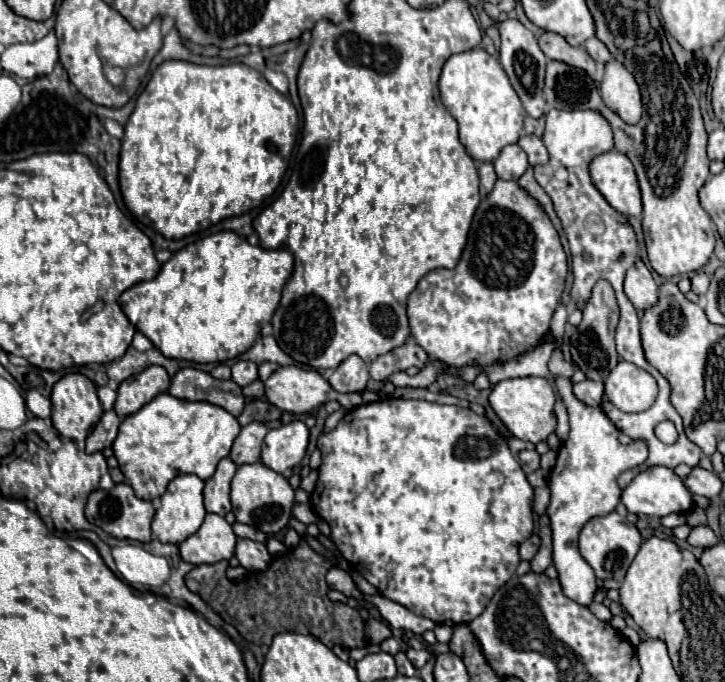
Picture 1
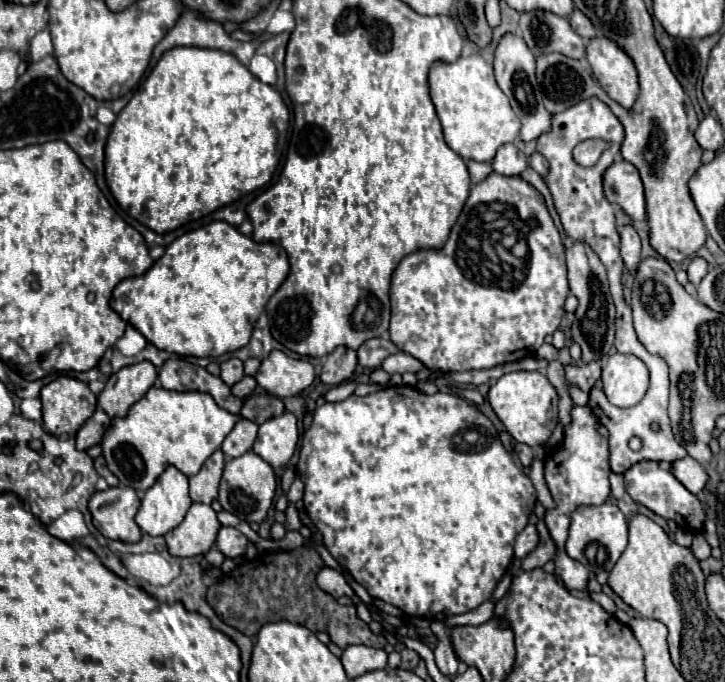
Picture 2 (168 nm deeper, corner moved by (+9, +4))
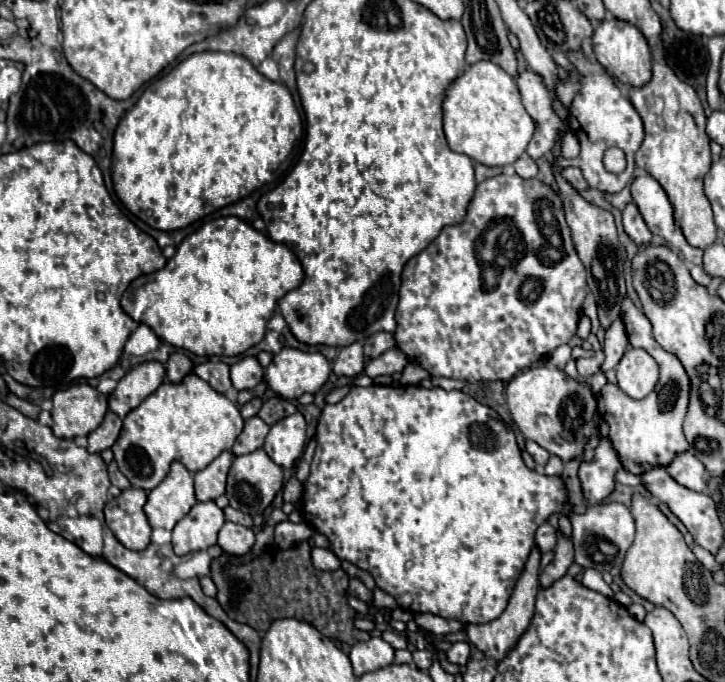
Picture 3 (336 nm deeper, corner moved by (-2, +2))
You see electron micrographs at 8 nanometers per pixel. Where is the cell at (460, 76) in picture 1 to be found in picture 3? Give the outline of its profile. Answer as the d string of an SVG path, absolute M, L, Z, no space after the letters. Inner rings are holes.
M481 60L449 86L443 102L443 130L453 152L467 154L485 166L507 166L525 152L535 122L521 104L515 80L501 66Z

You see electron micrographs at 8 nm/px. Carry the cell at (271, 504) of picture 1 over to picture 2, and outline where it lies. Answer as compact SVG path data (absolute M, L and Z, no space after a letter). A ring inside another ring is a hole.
M248 450L246 454L226 462L222 482L220 482L220 498L218 498L226 512L238 516L240 520L262 524L266 520L266 514L268 514L270 506L272 506L274 494L276 494L274 470L256 452Z

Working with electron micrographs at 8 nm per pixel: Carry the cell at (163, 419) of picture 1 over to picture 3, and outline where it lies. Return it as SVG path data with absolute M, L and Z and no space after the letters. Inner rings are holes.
M189 372L179 384L163 382L149 398L133 408L125 416L123 430L111 450L131 486L149 492L167 476L173 460L183 462L191 472L199 472L221 452L229 450L241 430L243 418L237 404Z

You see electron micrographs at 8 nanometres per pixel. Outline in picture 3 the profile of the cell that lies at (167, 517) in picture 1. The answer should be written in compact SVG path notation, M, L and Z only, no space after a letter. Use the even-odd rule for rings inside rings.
M173 462L165 480L149 492L143 510L153 528L173 530L195 502L191 472L181 462Z

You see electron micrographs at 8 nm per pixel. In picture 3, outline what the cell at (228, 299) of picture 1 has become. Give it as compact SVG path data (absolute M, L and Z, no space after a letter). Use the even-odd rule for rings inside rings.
M227 216L205 222L197 232L187 236L165 268L139 276L121 298L123 310L139 324L147 324L159 338L175 348L189 350L197 356L239 356L259 344L267 332L267 318L273 316L277 300L303 280L301 262L287 246L273 242L249 222Z

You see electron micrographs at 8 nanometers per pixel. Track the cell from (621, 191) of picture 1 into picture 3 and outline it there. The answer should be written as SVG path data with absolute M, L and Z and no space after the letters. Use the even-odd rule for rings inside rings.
M639 176L631 184L633 202L639 206L639 212L643 214L643 220L647 222L649 230L661 238L665 238L673 248L679 248L683 258L687 262L693 262L697 266L703 264L703 250L691 246L683 232L675 226L673 218L673 206L661 188L661 184L651 176Z

